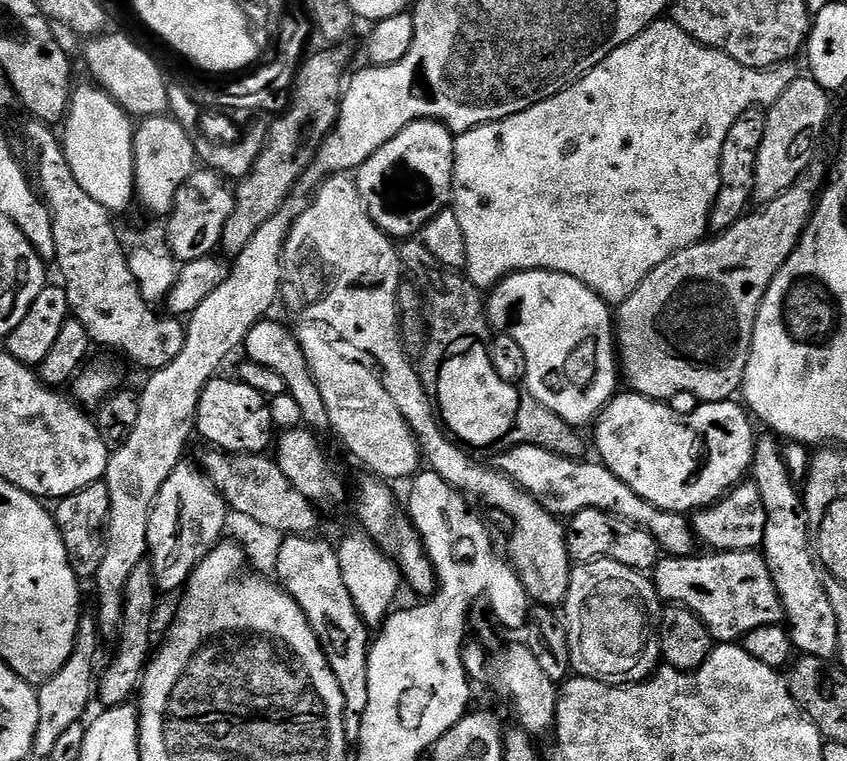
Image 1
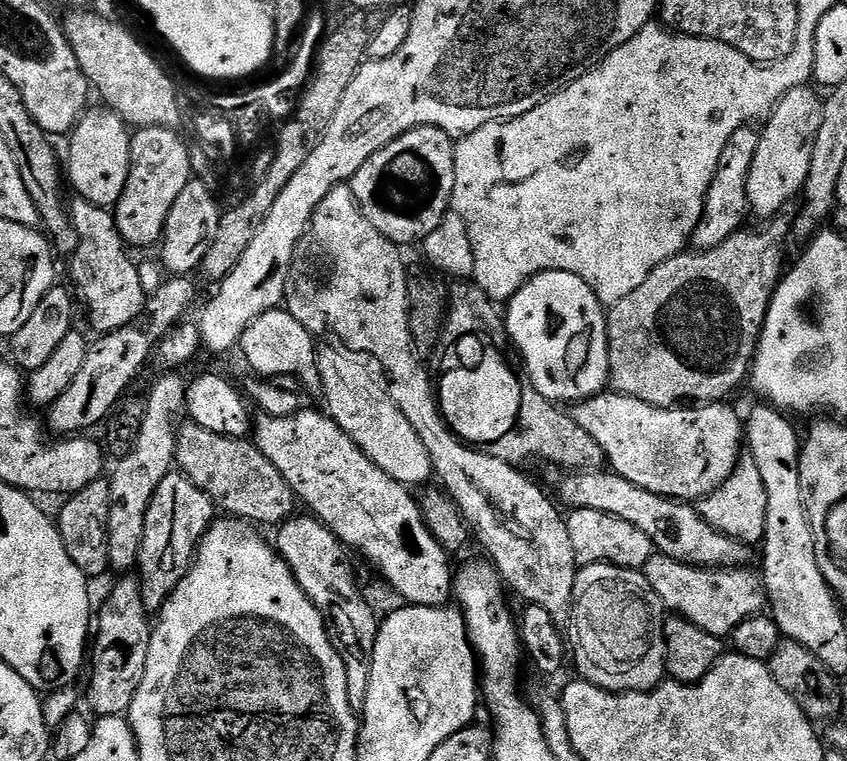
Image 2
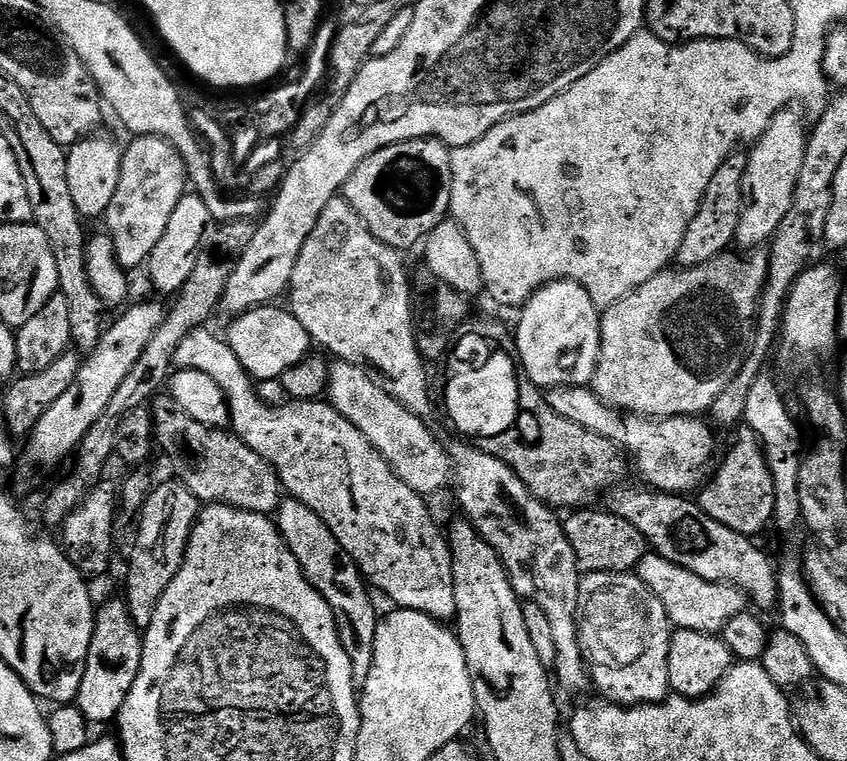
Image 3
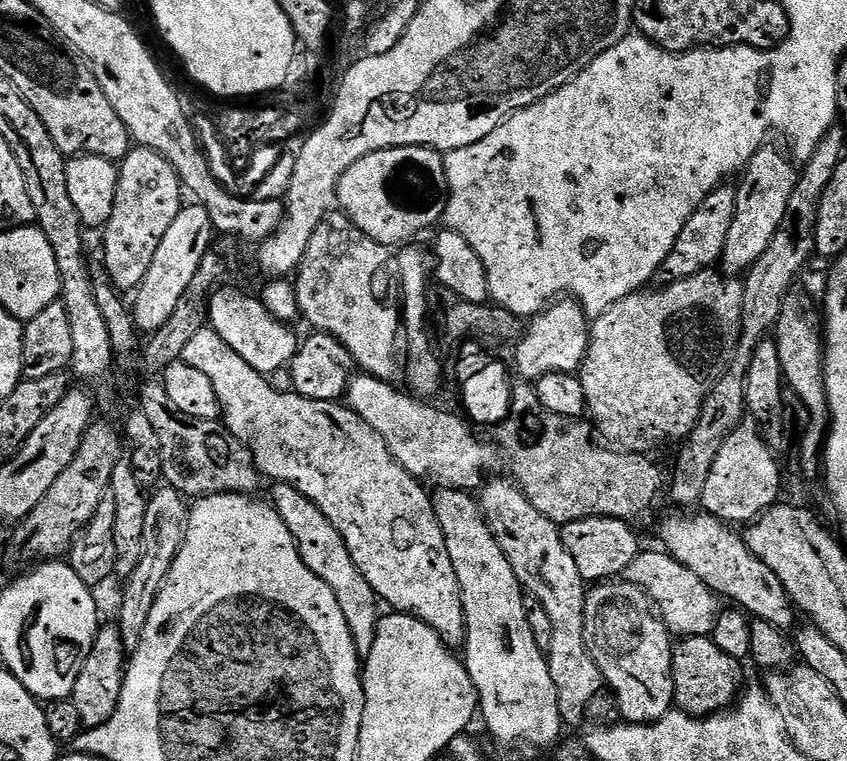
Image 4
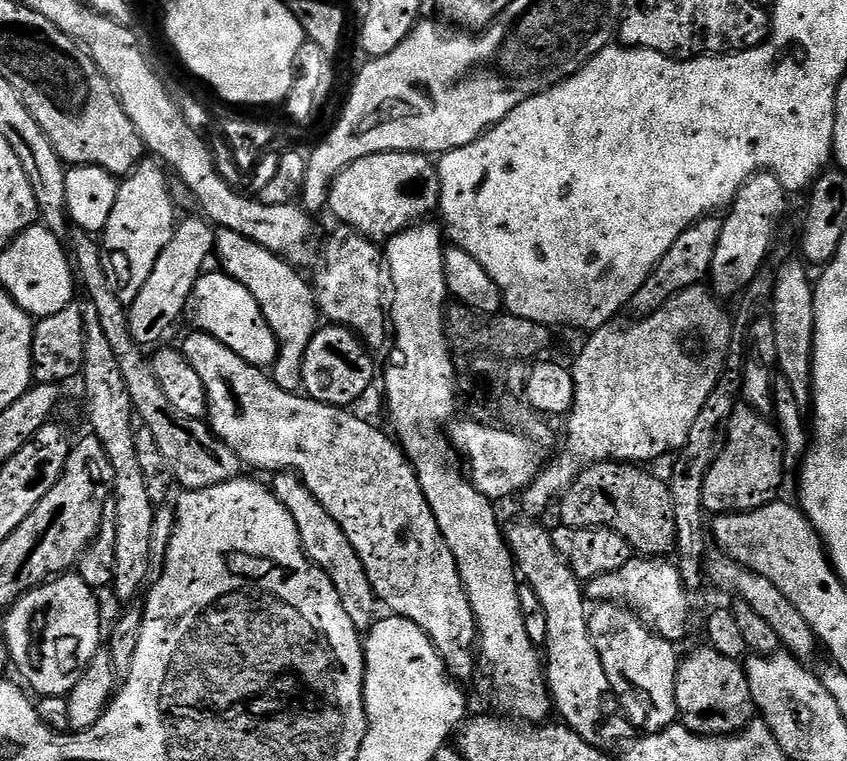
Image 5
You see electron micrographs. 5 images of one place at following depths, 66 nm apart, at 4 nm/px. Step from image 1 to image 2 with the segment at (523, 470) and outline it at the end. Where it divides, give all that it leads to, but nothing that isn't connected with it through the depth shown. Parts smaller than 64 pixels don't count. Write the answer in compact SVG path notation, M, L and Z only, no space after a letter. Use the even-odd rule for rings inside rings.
M589 470L565 477L560 484L559 500L565 509L602 510L602 514L623 518L638 526L638 530L650 538L653 549L659 555L669 556L683 564L693 564L695 568L739 568L753 563L753 549L749 545L714 530L691 503L650 494L650 490L642 490L642 486L626 482L626 478L617 476L611 470Z

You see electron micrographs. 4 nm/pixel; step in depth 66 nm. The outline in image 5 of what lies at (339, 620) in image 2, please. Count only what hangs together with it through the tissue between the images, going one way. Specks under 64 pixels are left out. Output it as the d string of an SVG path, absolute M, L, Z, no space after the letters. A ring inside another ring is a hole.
M278 472L271 477L270 487L278 502L290 510L290 518L294 518L294 526L298 526L300 541L304 547L304 553L313 564L317 564L334 582L334 590L338 590L338 598L342 598L342 606L346 614L350 614L350 622L362 634L376 623L378 619L378 601L374 594L374 586L370 586L370 578L366 578L366 566L362 566L362 558L358 558L358 550L350 546L350 538L342 534L342 526L326 514L326 506L310 494L310 490L300 480L295 472Z

